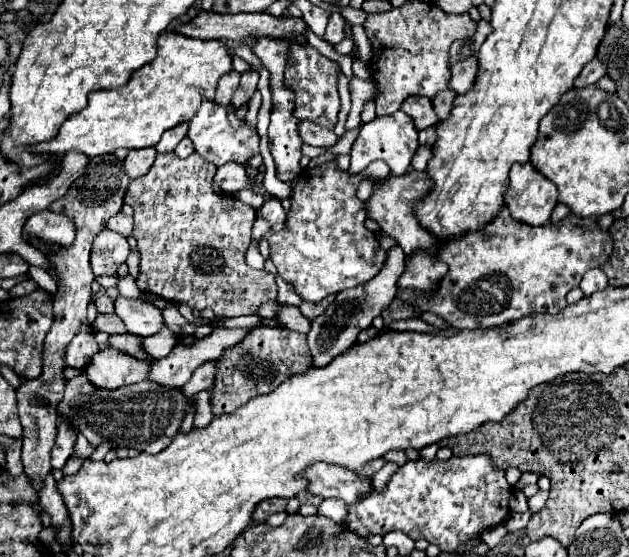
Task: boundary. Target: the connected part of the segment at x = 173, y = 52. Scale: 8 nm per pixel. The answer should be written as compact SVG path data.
M162 32L158 38L158 56L150 64L136 70L122 88L90 92L88 106L70 116L54 140L38 144L34 150L58 156L80 150L92 158L96 154L110 154L118 148L156 146L168 128L188 122L198 112L204 98L214 100L216 84L228 72L232 72L232 54L224 42Z

